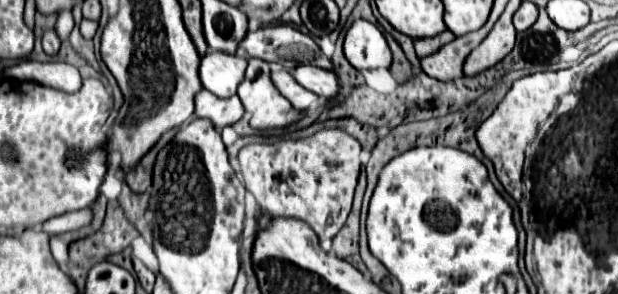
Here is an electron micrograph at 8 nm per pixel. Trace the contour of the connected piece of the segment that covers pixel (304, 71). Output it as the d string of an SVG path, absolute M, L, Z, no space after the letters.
M302 65L302 67L296 67L292 73L294 73L294 79L302 87L310 89L312 93L318 93L318 97L322 97L322 99L330 101L330 99L336 99L340 93L338 75L334 71Z

